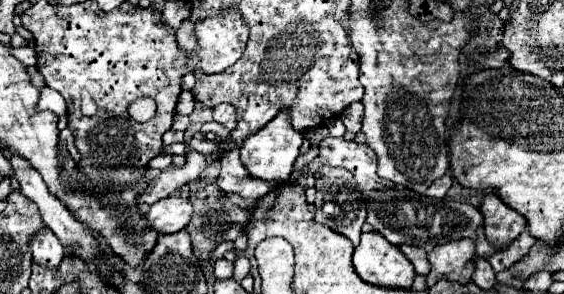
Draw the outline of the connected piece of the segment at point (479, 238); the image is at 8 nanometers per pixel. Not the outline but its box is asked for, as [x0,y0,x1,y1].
[319,137,497,257]

